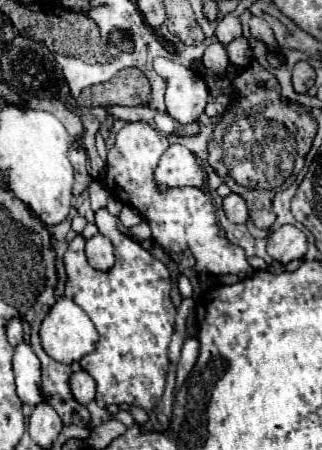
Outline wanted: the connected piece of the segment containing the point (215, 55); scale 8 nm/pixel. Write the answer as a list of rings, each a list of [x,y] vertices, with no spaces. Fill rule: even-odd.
[[[217,41],[217,43],[211,43],[211,45],[205,49],[203,65],[205,65],[207,69],[211,69],[213,73],[217,73],[217,75],[225,73],[227,65],[229,65],[229,59],[227,59],[225,47],[223,47],[219,41]]]

